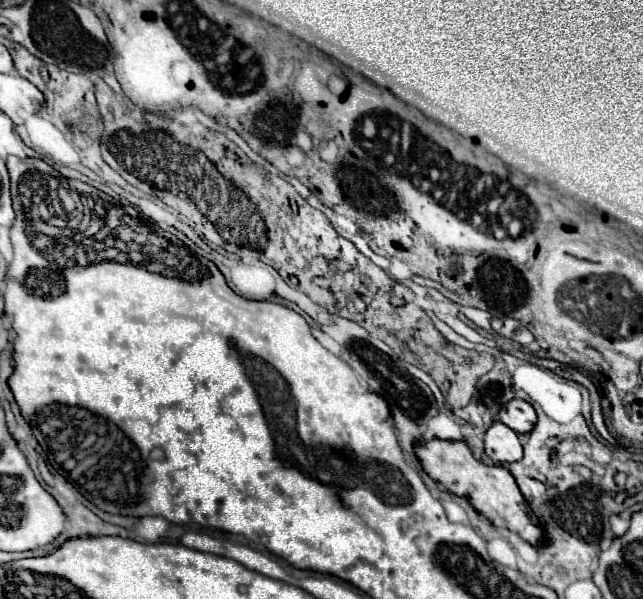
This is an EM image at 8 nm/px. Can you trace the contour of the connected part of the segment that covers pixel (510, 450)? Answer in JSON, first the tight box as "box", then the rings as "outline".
{"box":[484,420,522,462],"outline":[[[496,420],[484,434],[484,450],[486,454],[498,462],[516,462],[522,458],[522,444],[518,440],[518,434],[510,430],[506,424]]]}

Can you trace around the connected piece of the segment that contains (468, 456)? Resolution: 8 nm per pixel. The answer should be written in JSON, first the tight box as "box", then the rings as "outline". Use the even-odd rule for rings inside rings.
{"box":[414,438,542,544],"outline":[[[432,438],[432,440],[424,442],[424,444],[416,444],[414,452],[416,452],[424,472],[432,480],[440,482],[446,490],[454,492],[456,496],[468,498],[468,502],[482,516],[486,516],[494,526],[514,530],[516,534],[520,534],[530,544],[536,544],[538,540],[542,540],[540,526],[532,524],[530,508],[528,508],[524,496],[520,494],[520,490],[518,490],[518,486],[514,482],[514,476],[504,466],[486,466],[486,464],[478,462],[472,456],[472,452],[466,446],[466,442],[462,442],[462,440]]]}

